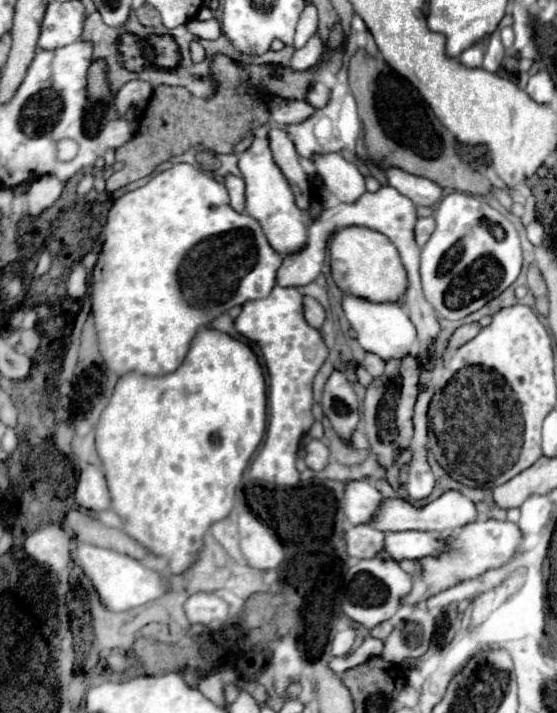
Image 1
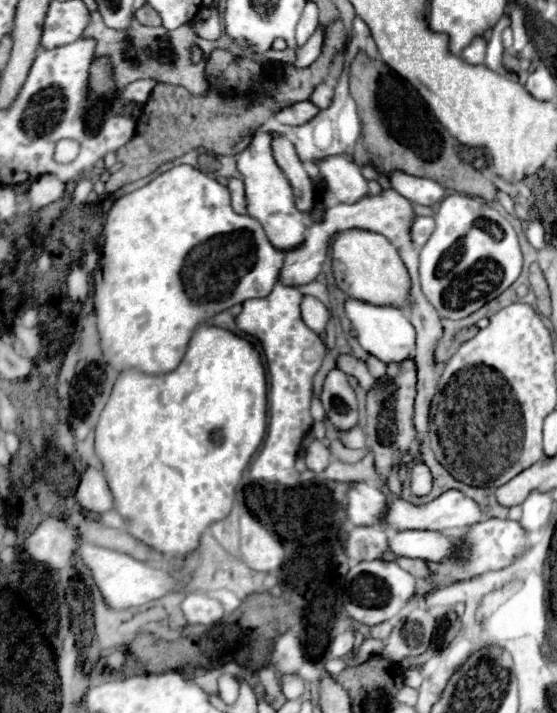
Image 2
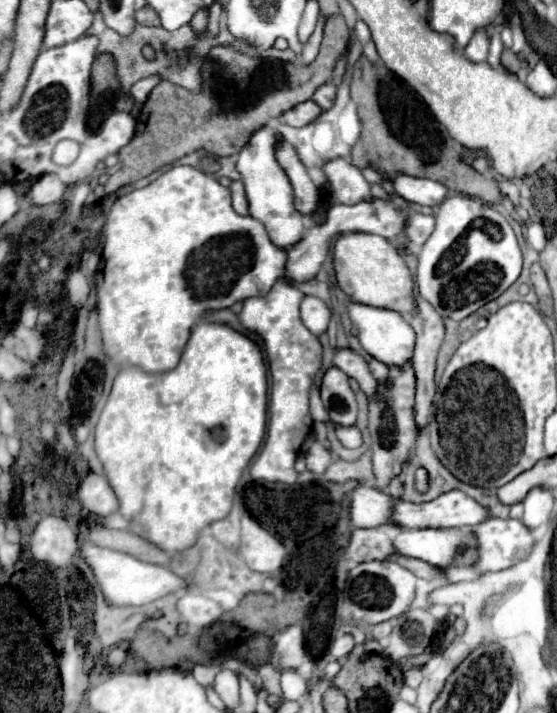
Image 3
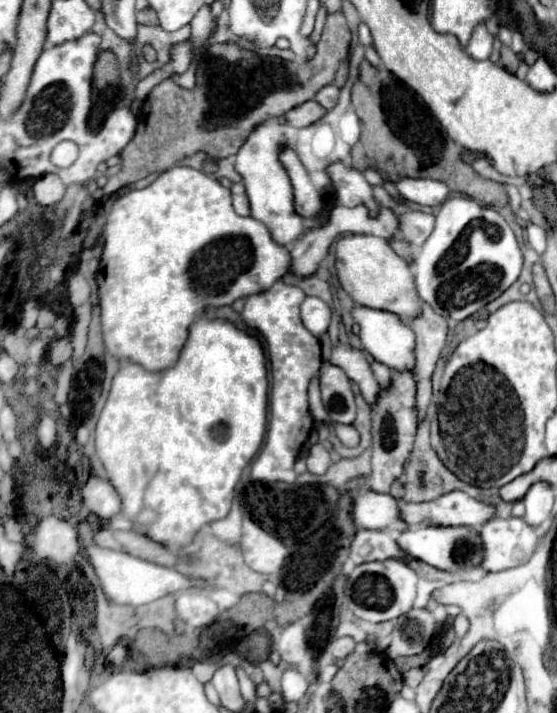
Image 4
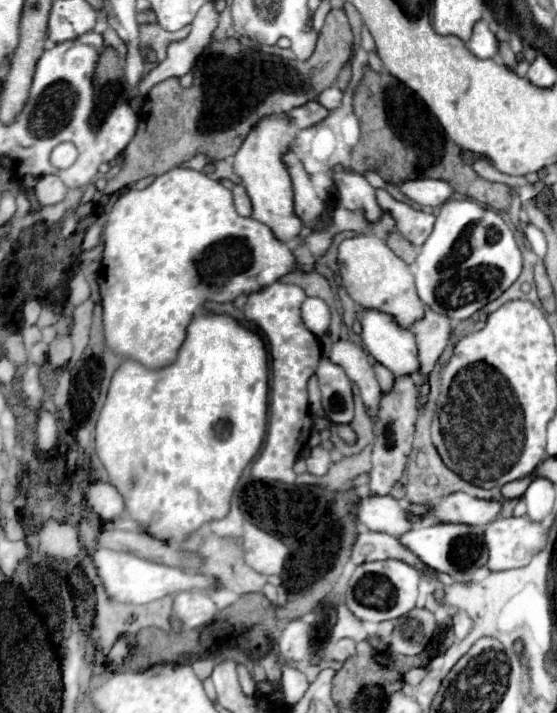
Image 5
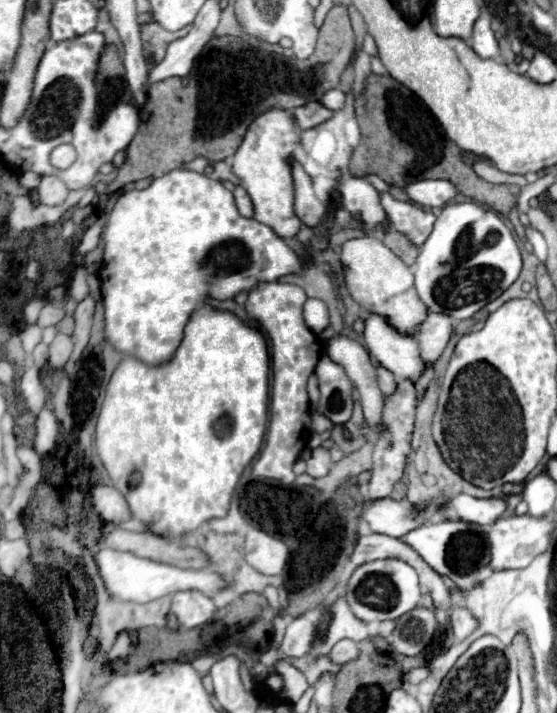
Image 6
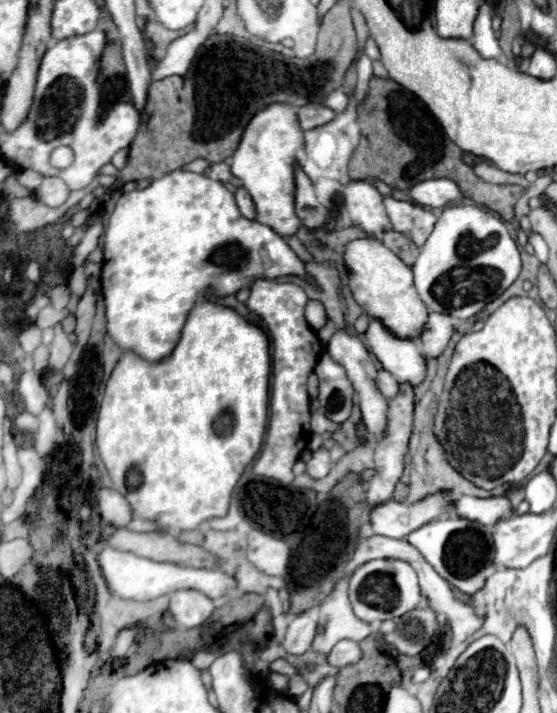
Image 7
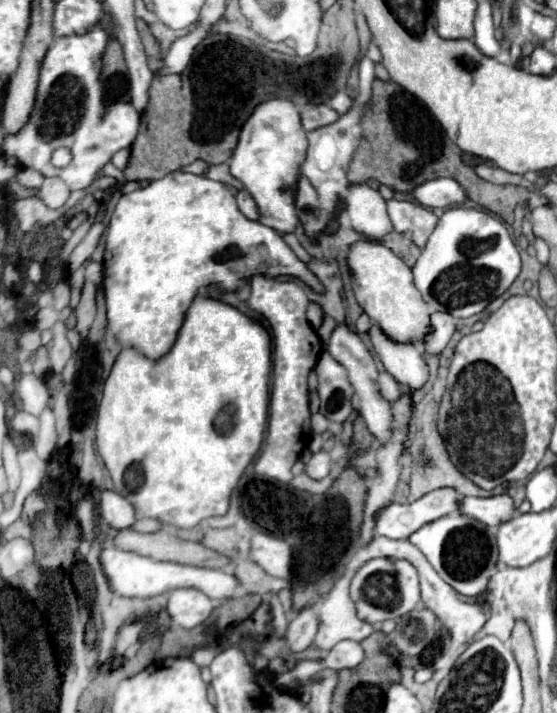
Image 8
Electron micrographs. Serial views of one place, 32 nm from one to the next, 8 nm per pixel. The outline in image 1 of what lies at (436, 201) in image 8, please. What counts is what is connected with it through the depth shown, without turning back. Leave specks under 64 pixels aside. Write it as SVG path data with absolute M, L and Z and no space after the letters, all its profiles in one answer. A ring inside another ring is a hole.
M386 168L384 174L386 174L390 186L394 186L404 196L408 196L418 206L434 206L442 198L444 190L428 178L408 174L400 168Z

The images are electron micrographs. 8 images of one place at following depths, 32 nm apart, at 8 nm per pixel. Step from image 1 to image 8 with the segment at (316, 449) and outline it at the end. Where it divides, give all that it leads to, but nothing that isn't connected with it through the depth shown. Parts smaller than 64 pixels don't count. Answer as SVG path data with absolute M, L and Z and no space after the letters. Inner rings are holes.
M320 450L320 452L312 454L310 462L306 464L306 474L308 474L310 478L314 478L314 480L326 478L328 472L330 472L330 466L332 466L332 462L330 462L330 454L328 454L326 450Z

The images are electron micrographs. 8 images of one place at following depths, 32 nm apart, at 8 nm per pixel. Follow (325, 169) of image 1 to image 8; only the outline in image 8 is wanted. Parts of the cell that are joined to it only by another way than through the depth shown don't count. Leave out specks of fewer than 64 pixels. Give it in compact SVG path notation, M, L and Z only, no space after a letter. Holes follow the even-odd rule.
M350 184L344 210L352 220L352 228L366 238L380 240L392 232L392 222L386 212L386 202L378 190L368 184Z

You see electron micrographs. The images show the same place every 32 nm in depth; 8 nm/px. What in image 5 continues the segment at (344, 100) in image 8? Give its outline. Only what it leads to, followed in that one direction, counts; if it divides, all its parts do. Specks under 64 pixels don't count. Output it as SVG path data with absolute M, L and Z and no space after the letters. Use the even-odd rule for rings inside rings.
M332 86L332 88L326 88L318 98L316 98L324 108L328 108L328 110L334 110L334 108L338 108L340 106L340 100L342 100L342 92L336 88L336 86Z

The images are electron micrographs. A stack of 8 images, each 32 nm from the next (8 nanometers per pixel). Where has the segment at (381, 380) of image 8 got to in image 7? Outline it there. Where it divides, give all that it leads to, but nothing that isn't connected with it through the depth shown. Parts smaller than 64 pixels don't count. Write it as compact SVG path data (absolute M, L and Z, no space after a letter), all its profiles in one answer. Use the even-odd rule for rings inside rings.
M378 370L378 388L386 398L392 398L398 394L398 382L388 370Z

